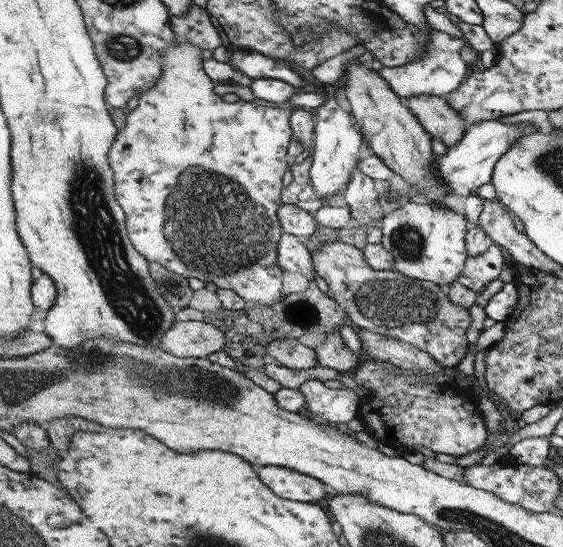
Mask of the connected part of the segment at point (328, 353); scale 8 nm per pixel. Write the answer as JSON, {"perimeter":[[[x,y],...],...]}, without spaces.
{"perimeter":[[[339,332],[327,334],[327,339],[317,345],[317,361],[319,365],[335,369],[343,373],[353,373],[359,366],[359,353],[353,353],[341,339]]]}

